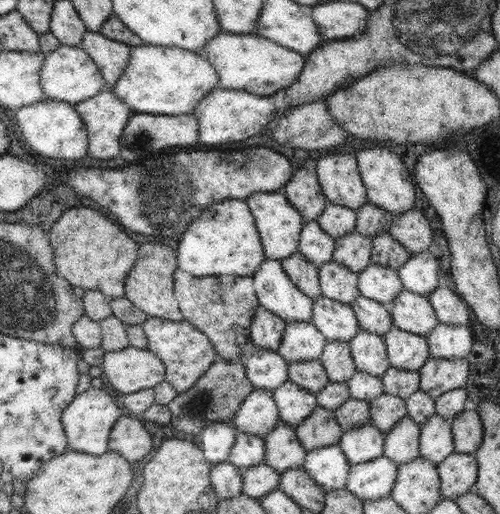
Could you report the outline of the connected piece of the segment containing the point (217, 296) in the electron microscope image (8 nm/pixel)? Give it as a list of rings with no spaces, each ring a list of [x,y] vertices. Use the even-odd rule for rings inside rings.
[[[177,268],[174,273],[174,295],[179,297],[178,303],[185,321],[207,336],[214,345],[215,351],[223,359],[246,365],[256,348],[250,336],[251,323],[259,304],[254,290],[253,276],[197,277]],[[201,289],[203,289],[203,297],[201,297]]]

